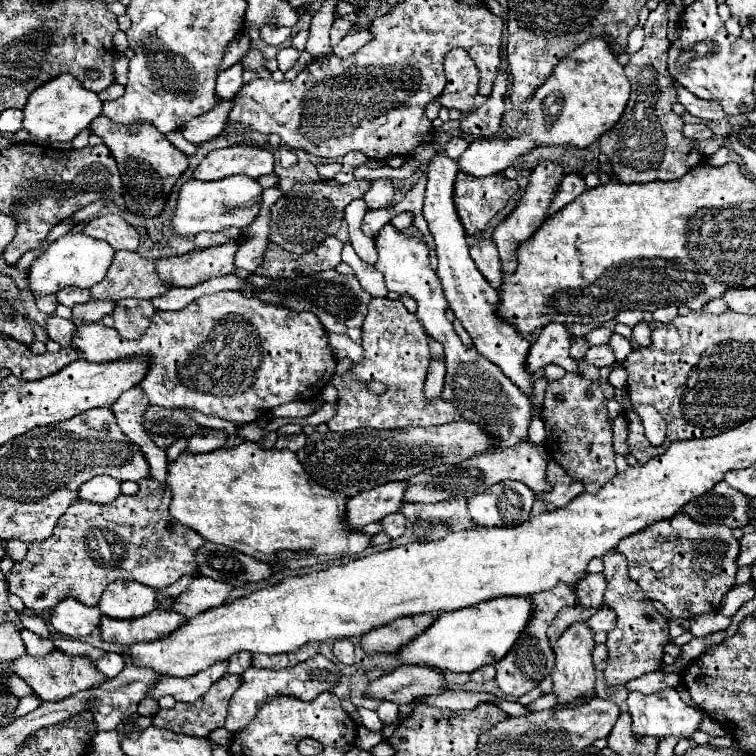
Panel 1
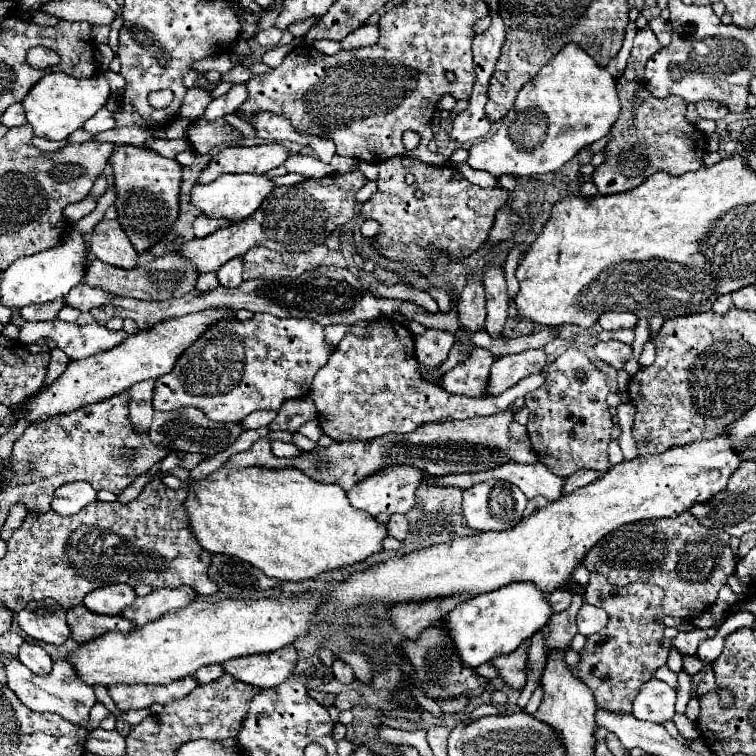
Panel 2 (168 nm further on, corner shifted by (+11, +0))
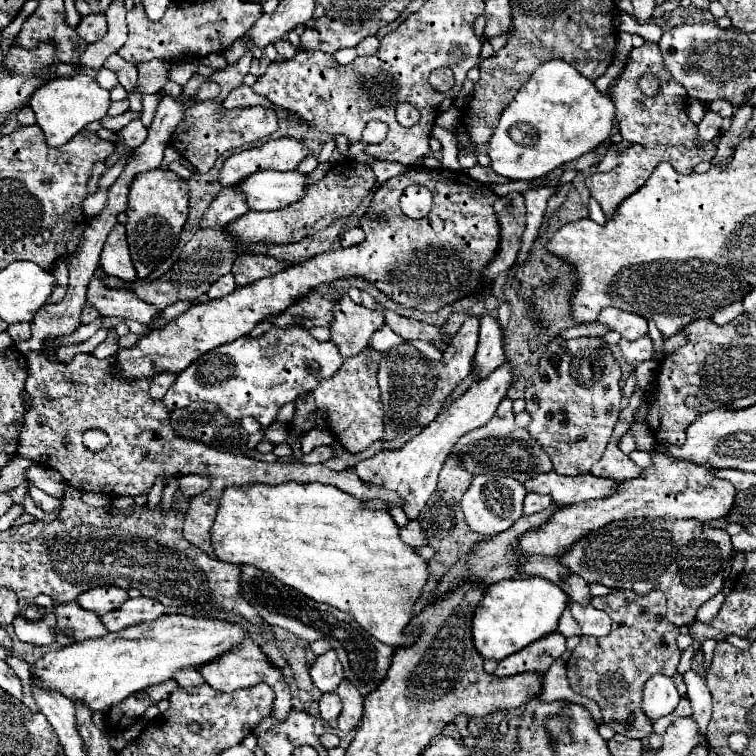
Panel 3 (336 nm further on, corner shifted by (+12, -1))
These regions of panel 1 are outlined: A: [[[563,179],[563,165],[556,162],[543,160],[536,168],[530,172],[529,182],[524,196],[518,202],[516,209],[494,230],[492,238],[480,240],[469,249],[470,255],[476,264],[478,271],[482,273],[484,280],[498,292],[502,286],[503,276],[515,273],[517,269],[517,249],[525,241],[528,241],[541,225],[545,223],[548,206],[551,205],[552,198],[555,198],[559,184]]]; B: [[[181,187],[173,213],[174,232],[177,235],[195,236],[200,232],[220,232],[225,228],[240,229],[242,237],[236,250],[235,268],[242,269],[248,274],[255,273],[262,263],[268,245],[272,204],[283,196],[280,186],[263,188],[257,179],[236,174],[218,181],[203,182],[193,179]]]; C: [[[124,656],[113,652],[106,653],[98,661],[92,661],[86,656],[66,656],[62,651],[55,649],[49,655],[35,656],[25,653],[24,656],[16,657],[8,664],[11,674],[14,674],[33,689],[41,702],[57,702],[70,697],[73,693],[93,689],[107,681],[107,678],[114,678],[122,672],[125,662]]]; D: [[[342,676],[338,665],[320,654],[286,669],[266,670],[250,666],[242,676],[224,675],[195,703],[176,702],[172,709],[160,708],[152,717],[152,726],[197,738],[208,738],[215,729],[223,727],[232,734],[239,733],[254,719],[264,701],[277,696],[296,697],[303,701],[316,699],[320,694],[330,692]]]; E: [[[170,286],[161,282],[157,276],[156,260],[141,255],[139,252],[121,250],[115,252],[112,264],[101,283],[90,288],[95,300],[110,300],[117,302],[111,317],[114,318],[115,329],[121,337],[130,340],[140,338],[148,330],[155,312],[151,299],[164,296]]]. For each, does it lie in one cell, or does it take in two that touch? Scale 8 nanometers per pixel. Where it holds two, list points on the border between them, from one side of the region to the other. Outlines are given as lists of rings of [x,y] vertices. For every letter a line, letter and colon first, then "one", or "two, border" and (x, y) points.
A: two, border (491, 239), (498, 253), (499, 269), (504, 274)
B: two, border (263, 188), (256, 218), (241, 230)
C: two, border (91, 660), (90, 663), (107, 677)
D: two, border (241, 676), (240, 684), (229, 700), (224, 726)
E: two, border (150, 300), (128, 297), (117, 302)

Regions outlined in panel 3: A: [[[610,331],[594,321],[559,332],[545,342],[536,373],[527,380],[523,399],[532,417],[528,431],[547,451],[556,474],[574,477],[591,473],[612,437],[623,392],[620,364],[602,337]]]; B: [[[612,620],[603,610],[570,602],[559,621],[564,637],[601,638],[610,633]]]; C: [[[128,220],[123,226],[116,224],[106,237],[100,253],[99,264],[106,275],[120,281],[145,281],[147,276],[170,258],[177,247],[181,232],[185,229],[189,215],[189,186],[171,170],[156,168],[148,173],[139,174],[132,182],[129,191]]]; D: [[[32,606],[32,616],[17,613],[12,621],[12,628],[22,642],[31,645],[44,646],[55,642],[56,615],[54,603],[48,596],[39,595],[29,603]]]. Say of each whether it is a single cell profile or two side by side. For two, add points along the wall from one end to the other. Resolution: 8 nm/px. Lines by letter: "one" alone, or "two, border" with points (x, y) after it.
A: two, border (559, 335), (565, 338), (601, 336)
B: two, border (568, 606), (568, 610), (580, 627), (583, 637)
C: two, border (125, 226), (126, 241), (136, 278)
D: one

